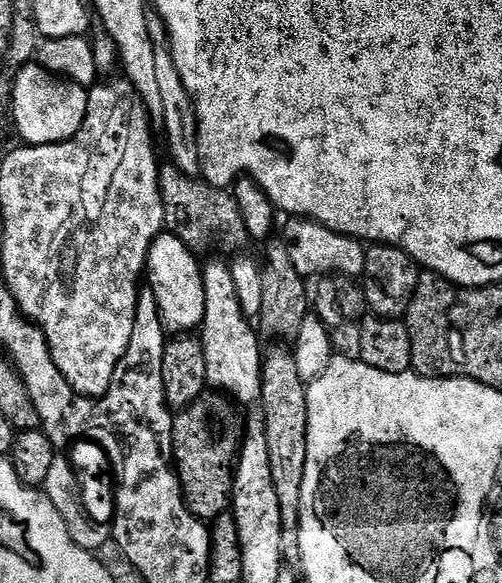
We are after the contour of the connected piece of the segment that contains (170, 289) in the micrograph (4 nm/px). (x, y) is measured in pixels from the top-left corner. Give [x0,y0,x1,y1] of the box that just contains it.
[144,231,204,335]

